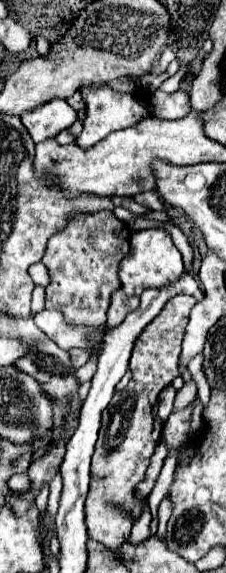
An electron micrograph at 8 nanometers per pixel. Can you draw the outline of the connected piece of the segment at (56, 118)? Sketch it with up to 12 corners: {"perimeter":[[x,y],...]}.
{"perimeter":[[53,99],[21,117],[35,143],[57,137],[77,111]]}

